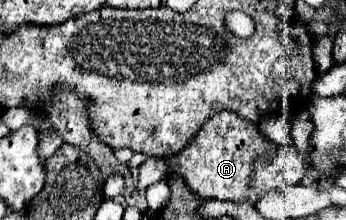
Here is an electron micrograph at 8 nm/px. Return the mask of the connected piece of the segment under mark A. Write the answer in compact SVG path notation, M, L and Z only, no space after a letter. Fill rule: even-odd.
M221 111L209 117L209 121L199 129L197 137L193 137L193 141L181 149L181 153L163 157L167 167L165 181L181 177L199 197L243 201L245 193L249 193L249 173L253 173L253 161L257 161L257 157L269 157L273 149L277 149L277 143L261 135L255 123L241 119L233 111Z

